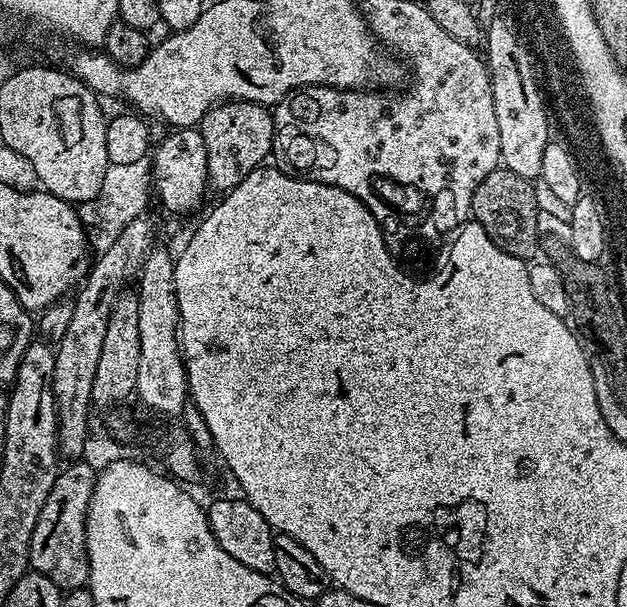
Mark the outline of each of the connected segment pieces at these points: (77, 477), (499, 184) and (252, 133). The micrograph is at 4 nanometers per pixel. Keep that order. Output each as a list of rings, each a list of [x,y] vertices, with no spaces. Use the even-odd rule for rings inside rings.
[[[72,462],[61,467],[56,481],[46,494],[46,502],[38,514],[34,534],[28,543],[31,571],[50,578],[62,590],[83,588],[88,583],[88,551],[86,550],[86,516],[94,494],[97,469],[85,462]]]
[[[501,166],[478,182],[478,190],[474,190],[472,199],[471,219],[480,224],[488,237],[506,250],[506,254],[525,262],[535,261],[542,248],[542,235],[538,228],[542,204],[536,201],[536,186],[533,181],[522,178],[522,174],[514,174],[514,170]]]
[[[226,100],[214,104],[200,119],[198,130],[206,146],[208,182],[213,189],[217,188],[217,193],[223,194],[238,186],[242,178],[246,178],[267,161],[264,159],[272,156],[274,122],[271,111],[265,105],[249,100]]]

